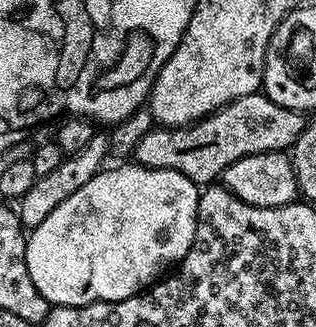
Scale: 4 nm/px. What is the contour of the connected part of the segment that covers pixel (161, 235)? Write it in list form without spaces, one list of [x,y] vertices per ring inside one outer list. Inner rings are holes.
[[[138,162],[130,163],[120,168],[104,167],[76,193],[61,201],[36,228],[30,229],[26,237],[27,269],[33,286],[46,303],[48,300],[48,305],[83,308],[86,304],[138,296],[156,283],[170,264],[178,265],[196,240],[200,194],[197,185],[173,169],[146,168]]]

